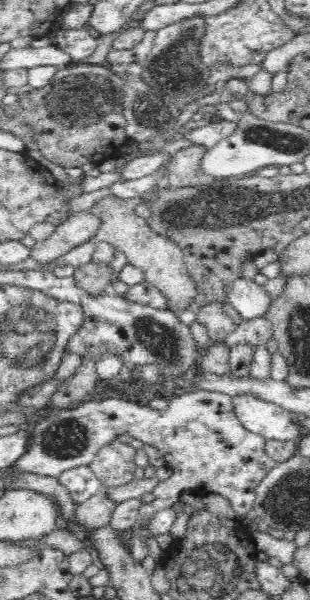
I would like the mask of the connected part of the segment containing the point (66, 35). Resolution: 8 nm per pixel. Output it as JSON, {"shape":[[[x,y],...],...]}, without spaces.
{"shape":[[[87,27],[76,28],[76,30],[56,28],[54,37],[55,46],[70,54],[74,63],[85,62],[86,58],[93,55],[97,50],[97,35]]]}

